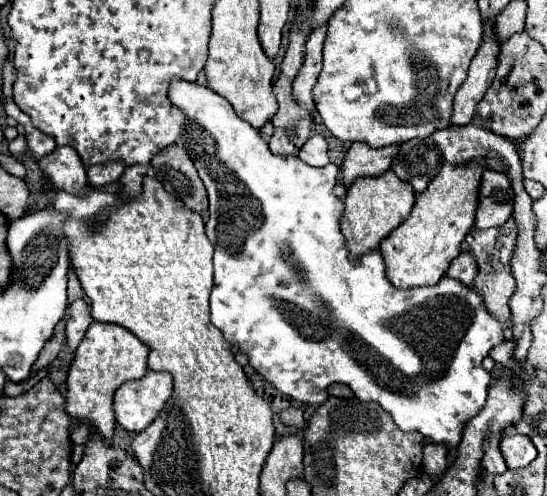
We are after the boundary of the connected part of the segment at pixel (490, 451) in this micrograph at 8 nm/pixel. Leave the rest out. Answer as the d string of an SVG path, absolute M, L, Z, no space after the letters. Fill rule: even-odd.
M488 433L486 439L484 439L484 457L482 457L482 469L486 473L492 473L492 475L498 475L498 473L504 473L508 467L504 463L504 457L500 453L500 443L502 439L502 433Z

